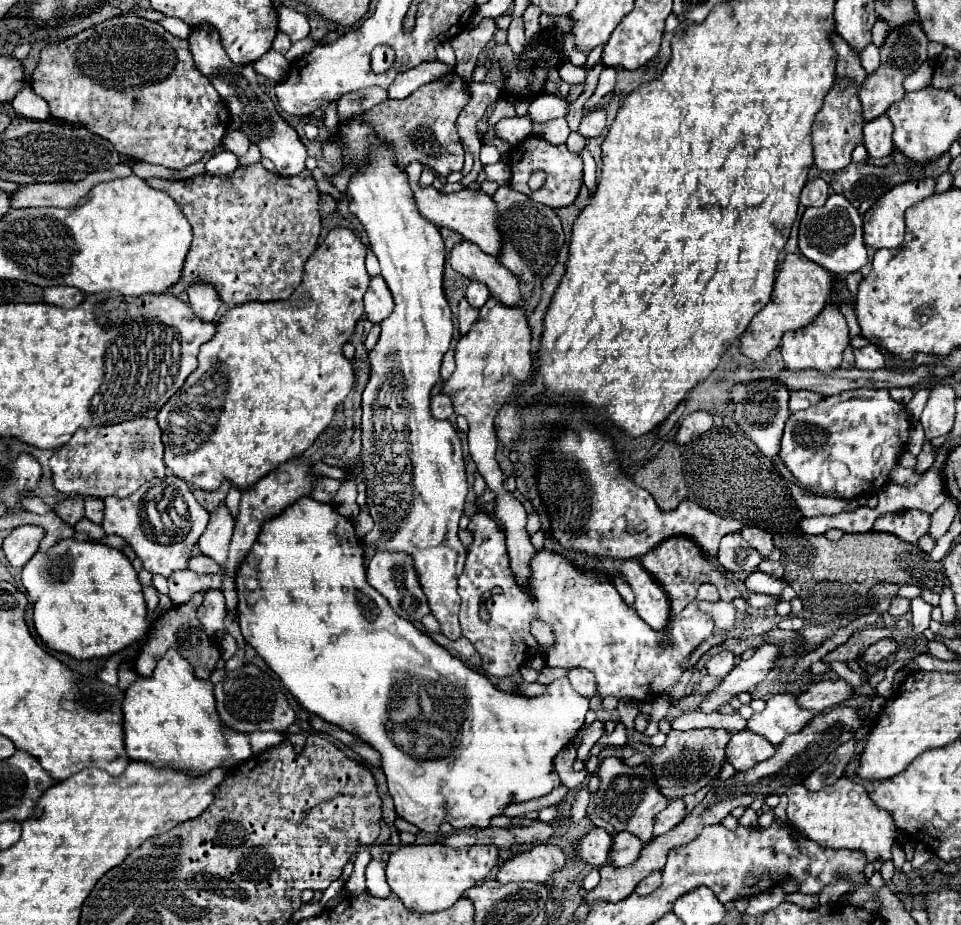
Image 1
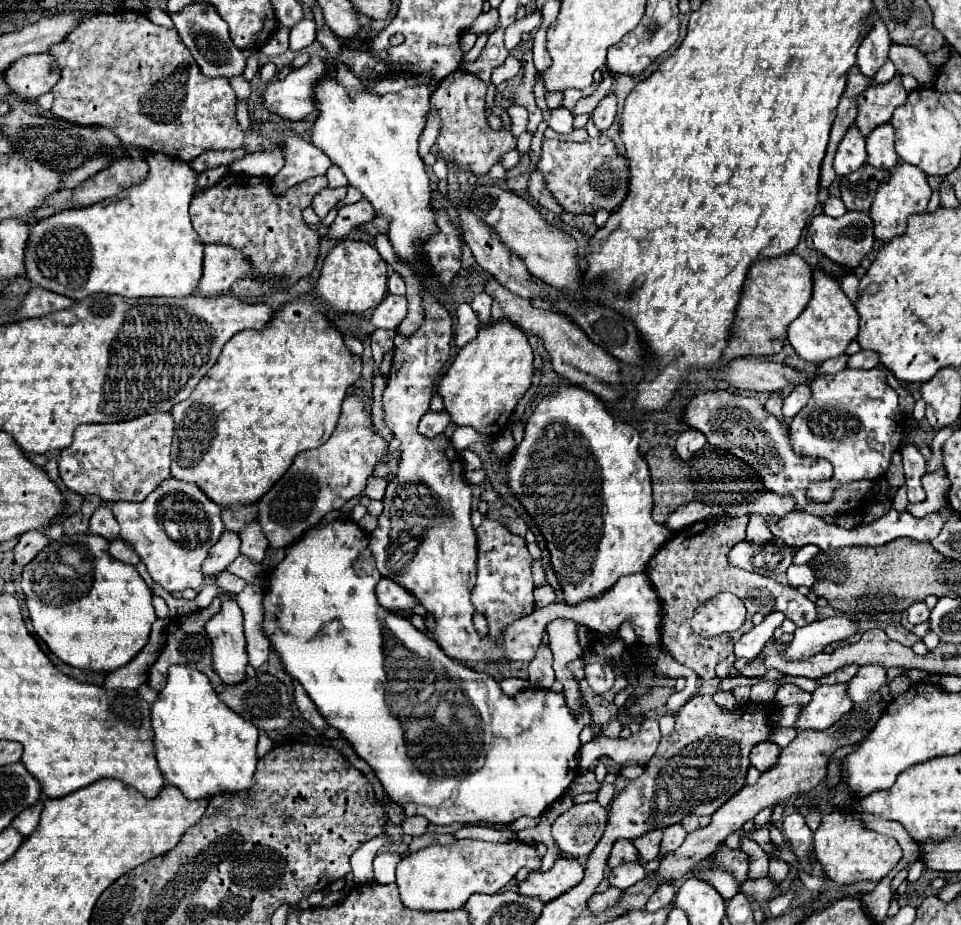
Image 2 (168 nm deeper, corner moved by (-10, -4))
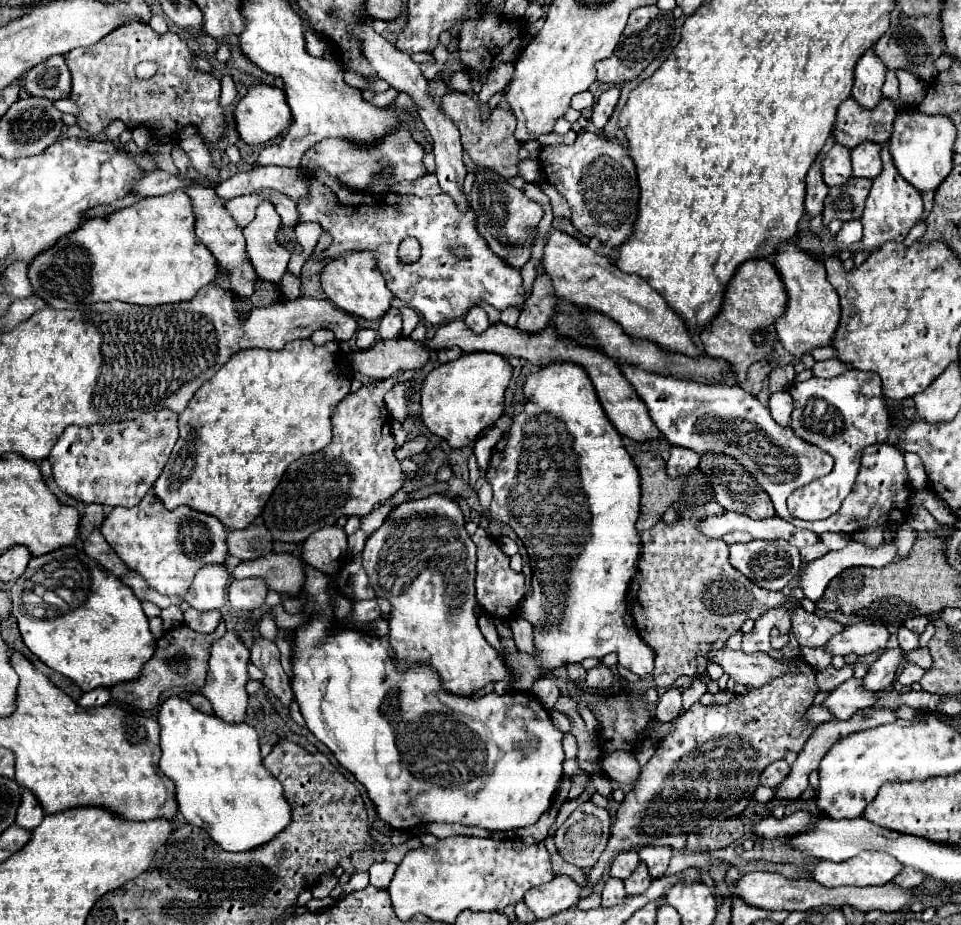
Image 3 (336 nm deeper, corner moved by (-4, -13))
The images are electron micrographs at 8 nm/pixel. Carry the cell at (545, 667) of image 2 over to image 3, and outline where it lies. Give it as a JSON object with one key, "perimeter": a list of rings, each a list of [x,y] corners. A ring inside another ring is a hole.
{"perimeter":[[[514,617],[514,619],[510,619],[510,631],[512,631],[512,639],[514,639],[514,643],[516,643],[516,647],[522,651],[526,651],[526,653],[530,653],[530,651],[534,651],[534,645],[532,645],[532,625],[528,625],[528,621],[526,619],[522,619],[522,617]]]}

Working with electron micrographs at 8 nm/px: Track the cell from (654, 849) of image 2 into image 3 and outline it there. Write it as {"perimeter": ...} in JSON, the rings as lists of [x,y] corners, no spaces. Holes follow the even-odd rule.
{"perimeter":[[[644,863],[628,879],[624,879],[624,887],[626,887],[628,895],[640,895],[640,893],[644,893],[650,887],[650,883],[652,883],[652,879],[650,879],[648,869],[646,869]]]}

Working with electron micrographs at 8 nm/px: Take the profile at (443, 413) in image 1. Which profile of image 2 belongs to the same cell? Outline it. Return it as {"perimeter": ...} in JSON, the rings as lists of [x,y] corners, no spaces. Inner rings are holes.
{"perimeter":[[[430,410],[430,412],[426,412],[426,416],[420,420],[418,430],[420,430],[424,436],[432,438],[432,436],[442,434],[450,422],[452,422],[452,420],[450,420],[450,414],[448,414],[446,410],[442,410],[442,412],[432,412],[432,410]]]}

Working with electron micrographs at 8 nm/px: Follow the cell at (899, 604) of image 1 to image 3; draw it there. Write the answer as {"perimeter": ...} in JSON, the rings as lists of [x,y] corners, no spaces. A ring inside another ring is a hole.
{"perimeter":[[[912,617],[912,619],[908,619],[906,623],[904,623],[904,627],[908,627],[910,631],[914,631],[914,633],[924,633],[924,629],[926,629],[926,625],[932,621],[932,617]]]}

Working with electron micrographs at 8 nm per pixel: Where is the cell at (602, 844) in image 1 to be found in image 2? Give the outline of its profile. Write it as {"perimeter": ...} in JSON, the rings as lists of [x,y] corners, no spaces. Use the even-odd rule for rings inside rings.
{"perimeter":[[[618,840],[618,844],[614,844],[610,856],[608,856],[608,866],[610,868],[616,868],[624,862],[630,862],[630,860],[636,860],[636,848],[630,840]]]}

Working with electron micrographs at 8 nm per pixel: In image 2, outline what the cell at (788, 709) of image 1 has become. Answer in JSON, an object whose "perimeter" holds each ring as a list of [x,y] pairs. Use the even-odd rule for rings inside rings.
{"perimeter":[[[846,684],[818,686],[812,692],[810,704],[800,710],[794,730],[826,730],[836,720],[840,720],[840,716],[846,714],[850,708],[852,702],[846,700]]]}

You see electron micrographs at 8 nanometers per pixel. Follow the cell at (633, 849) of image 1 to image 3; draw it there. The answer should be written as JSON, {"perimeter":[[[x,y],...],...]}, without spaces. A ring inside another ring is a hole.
{"perimeter":[[[608,879],[602,891],[602,907],[612,907],[620,901],[624,901],[626,891],[624,891],[624,883],[620,879]]]}

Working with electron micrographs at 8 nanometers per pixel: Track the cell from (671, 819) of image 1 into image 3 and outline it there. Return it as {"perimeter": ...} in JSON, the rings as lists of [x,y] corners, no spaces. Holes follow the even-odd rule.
{"perimeter":[[[642,847],[640,849],[640,861],[648,867],[648,873],[652,879],[664,877],[670,859],[672,859],[670,847]]]}

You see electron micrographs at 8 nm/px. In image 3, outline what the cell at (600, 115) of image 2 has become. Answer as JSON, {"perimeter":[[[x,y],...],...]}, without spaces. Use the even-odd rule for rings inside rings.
{"perimeter":[[[614,85],[614,87],[608,89],[608,91],[604,91],[604,93],[598,97],[598,101],[596,101],[594,109],[592,109],[592,123],[594,123],[596,129],[602,129],[602,127],[608,123],[614,107],[616,107],[616,103],[618,103],[618,97],[620,97],[620,87],[618,87],[618,85]]]}

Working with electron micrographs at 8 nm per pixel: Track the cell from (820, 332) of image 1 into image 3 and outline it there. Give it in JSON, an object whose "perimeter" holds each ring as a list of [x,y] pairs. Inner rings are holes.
{"perimeter":[[[784,243],[774,253],[774,267],[784,281],[784,291],[788,293],[786,311],[780,315],[780,319],[776,319],[776,333],[784,349],[800,357],[810,353],[814,347],[830,345],[840,323],[840,303],[836,289],[826,279],[824,265],[798,245]]]}

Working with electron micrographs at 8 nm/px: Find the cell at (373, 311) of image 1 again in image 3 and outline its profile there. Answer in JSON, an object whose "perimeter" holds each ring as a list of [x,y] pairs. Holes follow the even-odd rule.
{"perimeter":[[[390,307],[388,313],[378,323],[378,335],[382,339],[396,339],[402,333],[402,313],[396,307]]]}

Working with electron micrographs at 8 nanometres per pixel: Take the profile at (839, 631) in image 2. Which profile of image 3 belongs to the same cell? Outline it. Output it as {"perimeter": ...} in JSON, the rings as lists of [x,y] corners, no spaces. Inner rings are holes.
{"perimeter":[[[856,623],[848,625],[842,633],[834,635],[828,643],[826,649],[830,649],[834,655],[870,655],[878,649],[886,649],[888,645],[888,629],[884,625],[876,623]]]}

